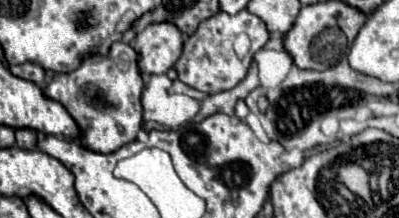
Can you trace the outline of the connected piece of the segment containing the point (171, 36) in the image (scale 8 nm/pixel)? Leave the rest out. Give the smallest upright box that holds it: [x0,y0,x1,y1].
[136,24,182,74]

